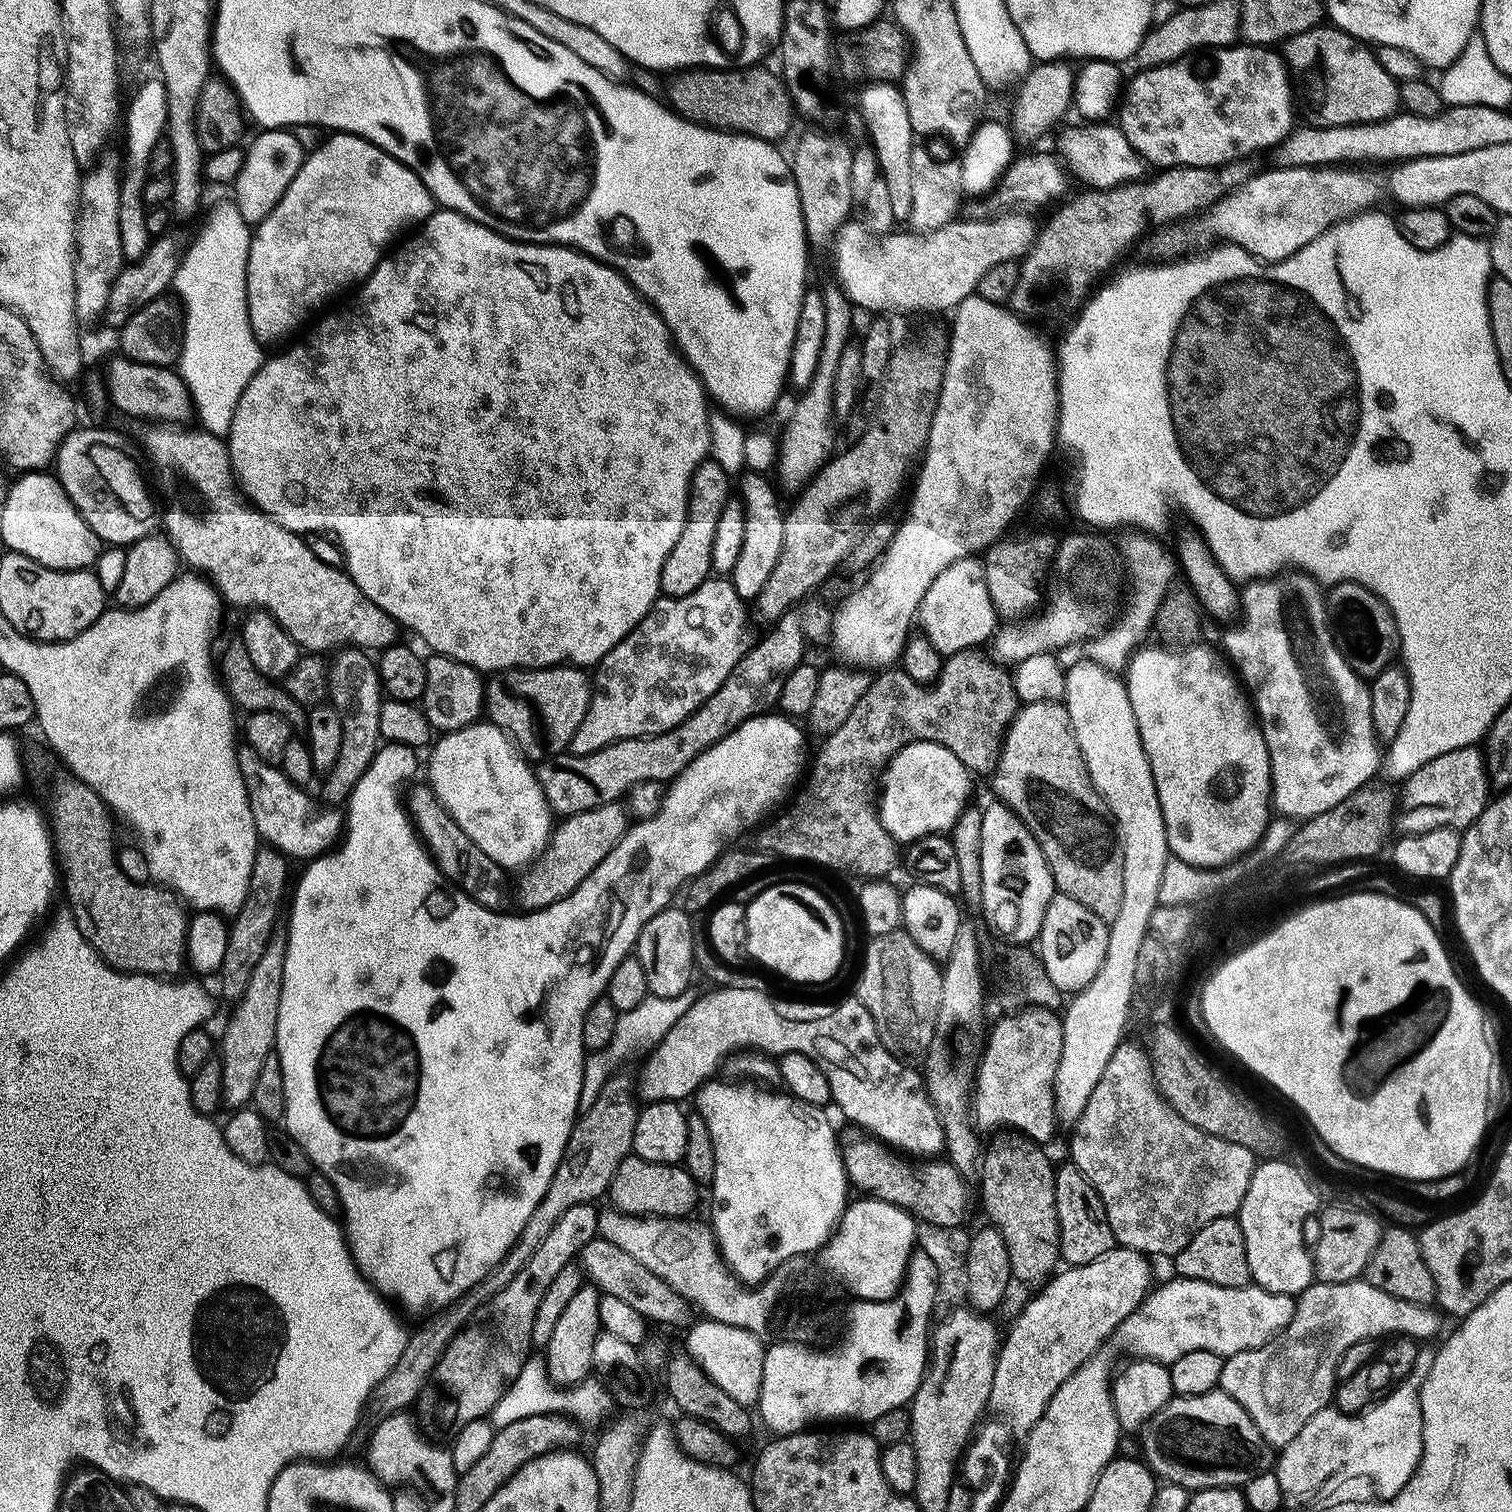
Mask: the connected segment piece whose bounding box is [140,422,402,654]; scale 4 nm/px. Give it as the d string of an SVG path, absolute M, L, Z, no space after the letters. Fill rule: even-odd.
M152 422L140 436L144 452L160 483L160 496L164 499L163 531L172 541L181 561L192 567L189 569L207 577L227 603L229 600L234 607L243 610L268 612L305 653L328 654L324 652L331 653L345 646L383 650L397 643L399 636L396 635L402 632L401 625L386 614L386 610L370 602L347 571L316 558L313 550L307 548L303 535L280 527L278 521L245 499L232 475L227 443L199 426L188 427L192 426Z

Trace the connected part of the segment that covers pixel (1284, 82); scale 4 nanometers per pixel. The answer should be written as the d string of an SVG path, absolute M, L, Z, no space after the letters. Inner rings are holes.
M1241 43L1240 48L1237 46L1225 46L1215 53L1216 61L1212 64L1212 69L1205 76L1199 76L1194 69L1188 65L1187 59L1175 60L1173 64L1163 64L1157 68L1146 68L1137 71L1137 76L1127 81L1126 87L1122 92L1122 103L1119 105L1120 119L1118 119L1119 128L1126 136L1130 146L1137 151L1144 161L1145 165L1152 166L1157 164L1156 168L1163 170L1166 168L1193 168L1194 166L1210 166L1211 168L1219 168L1222 164L1232 164L1236 160L1243 160L1251 157L1251 152L1256 152L1259 148L1271 150L1292 131L1294 121L1292 121L1292 86L1288 82L1290 80L1290 69L1284 63L1284 57L1279 51L1273 50L1268 46L1258 44Z

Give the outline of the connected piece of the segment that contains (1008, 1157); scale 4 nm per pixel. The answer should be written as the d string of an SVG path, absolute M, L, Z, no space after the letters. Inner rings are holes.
M1011 1130L993 1136L996 1137L989 1142L988 1149L983 1149L978 1164L980 1204L988 1215L987 1223L1005 1240L1013 1277L1024 1284L1040 1286L1061 1263L1060 1227L1056 1221L1056 1168L1048 1165L1048 1156L1037 1141Z

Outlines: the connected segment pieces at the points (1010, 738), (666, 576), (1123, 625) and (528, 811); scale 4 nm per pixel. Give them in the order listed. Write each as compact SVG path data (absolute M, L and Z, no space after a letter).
M1059 700L1025 703L1017 711L1012 723L1008 725L1007 732L1004 733L1000 760L990 776L992 788L996 791L995 799L1008 805L1013 812L1016 802L1026 796L1026 780L1030 776L1040 776L1044 782L1066 790L1066 796L1072 796L1072 800L1080 804L1101 810L1102 806L1108 806L1104 795L1092 785L1092 779L1088 777L1084 755L1078 746L1076 735L1072 732L1070 714Z
M711 458L703 460L692 476L692 491L688 498L688 520L678 542L674 542L674 550L670 550L662 566L660 591L663 595L682 598L698 590L698 586L702 586L702 582L713 575L714 532L718 530L720 507L730 499L728 482L730 475Z
M1128 536L1122 543L1122 556L1126 561L1126 572L1130 577L1133 596L1127 597L1118 619L1108 629L1106 634L1101 634L1087 645L1087 659L1100 664L1109 670L1120 670L1127 665L1131 655L1137 648L1145 643L1144 635L1150 632L1156 619L1158 606L1163 602L1168 589L1173 587L1172 575L1178 572L1174 563L1173 553L1167 552L1156 540L1148 536Z
M477 722L462 730L446 732L439 739L431 745L432 757L428 760L426 780L434 794L438 794L442 806L446 806L454 822L458 822L458 826L462 826L462 830L466 830L466 834L478 842L482 854L489 856L497 869L527 868L547 846L554 827L554 813L548 807L548 799L544 797L533 765L525 759L508 733L491 722Z

